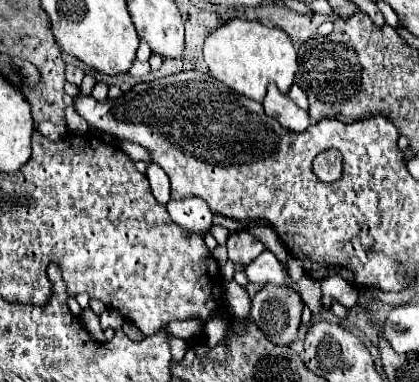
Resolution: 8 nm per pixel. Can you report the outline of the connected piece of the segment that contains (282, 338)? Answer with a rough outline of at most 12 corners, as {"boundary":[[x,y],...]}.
{"boundary":[[265,285],[251,319],[277,345],[291,345],[303,299],[291,287]]}

